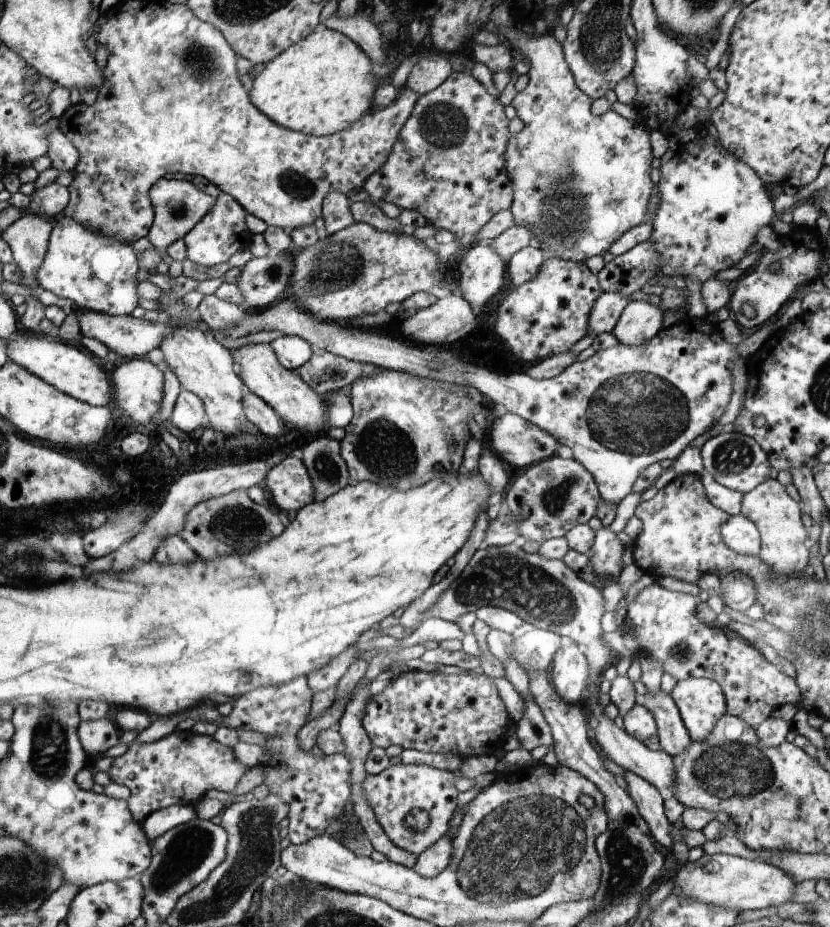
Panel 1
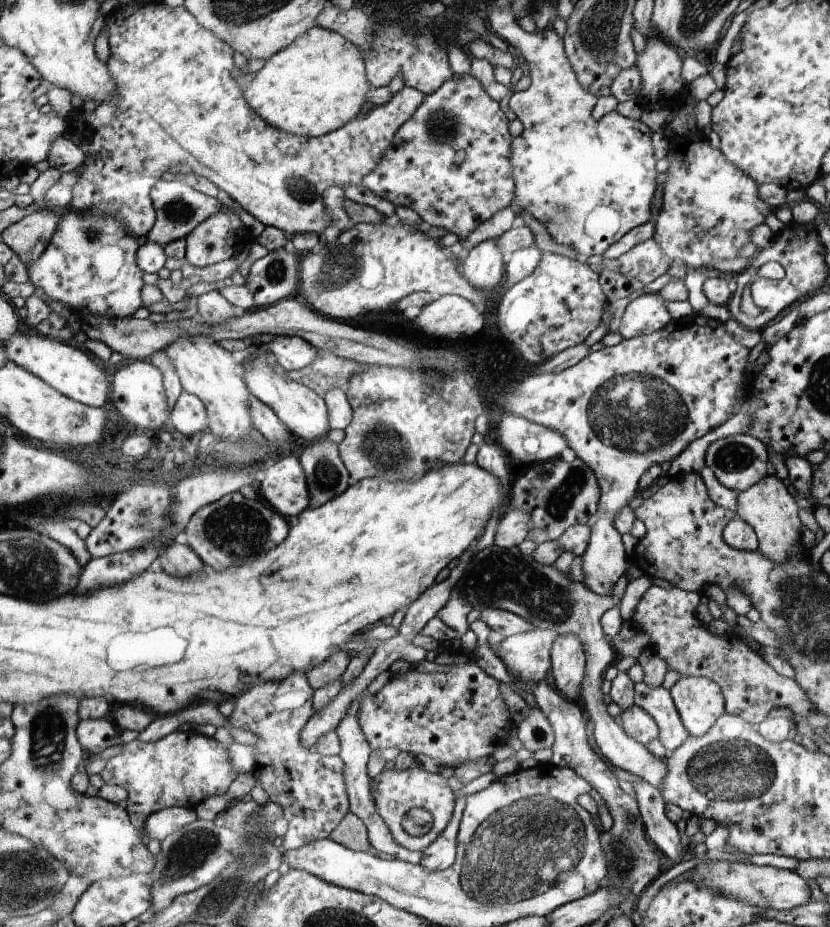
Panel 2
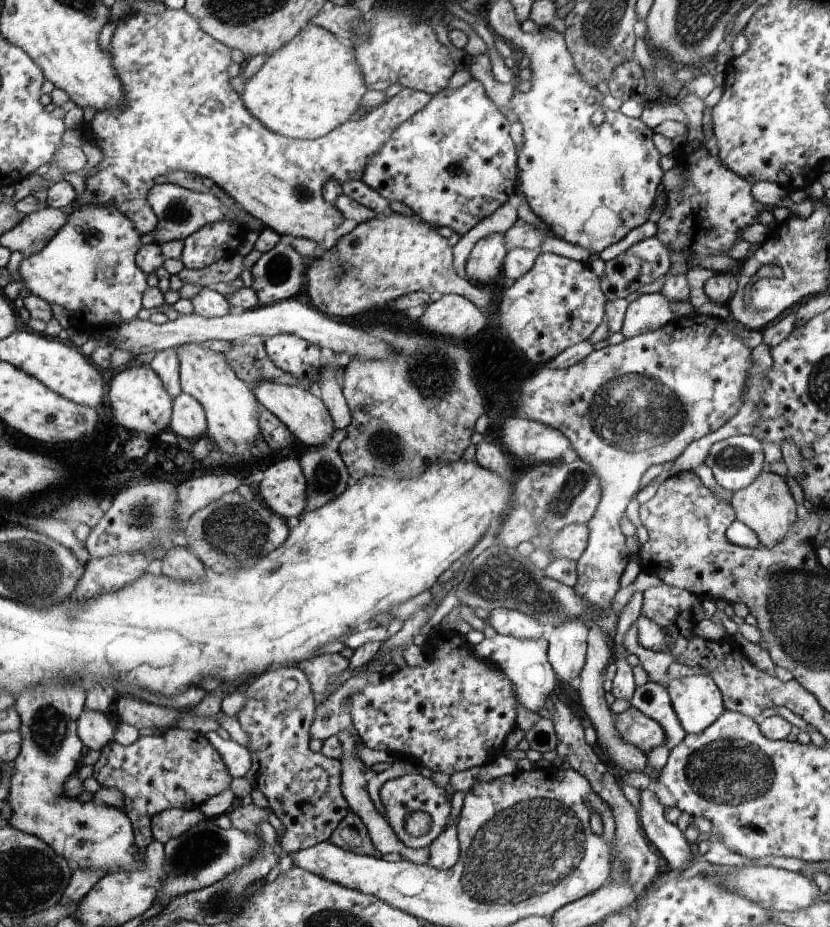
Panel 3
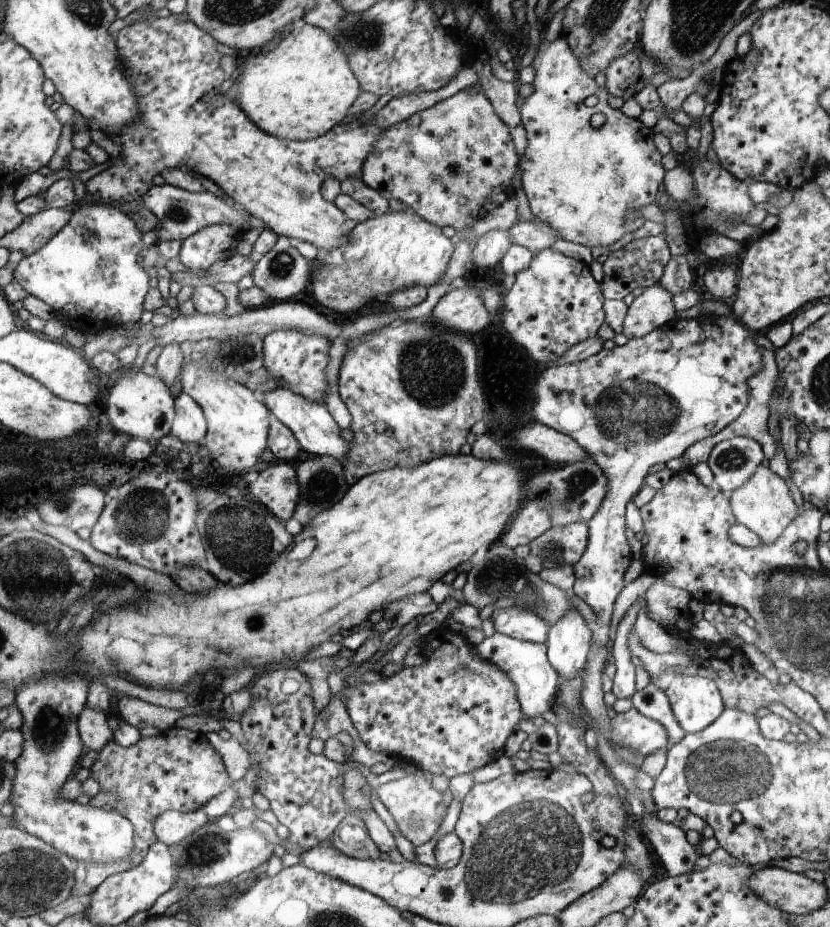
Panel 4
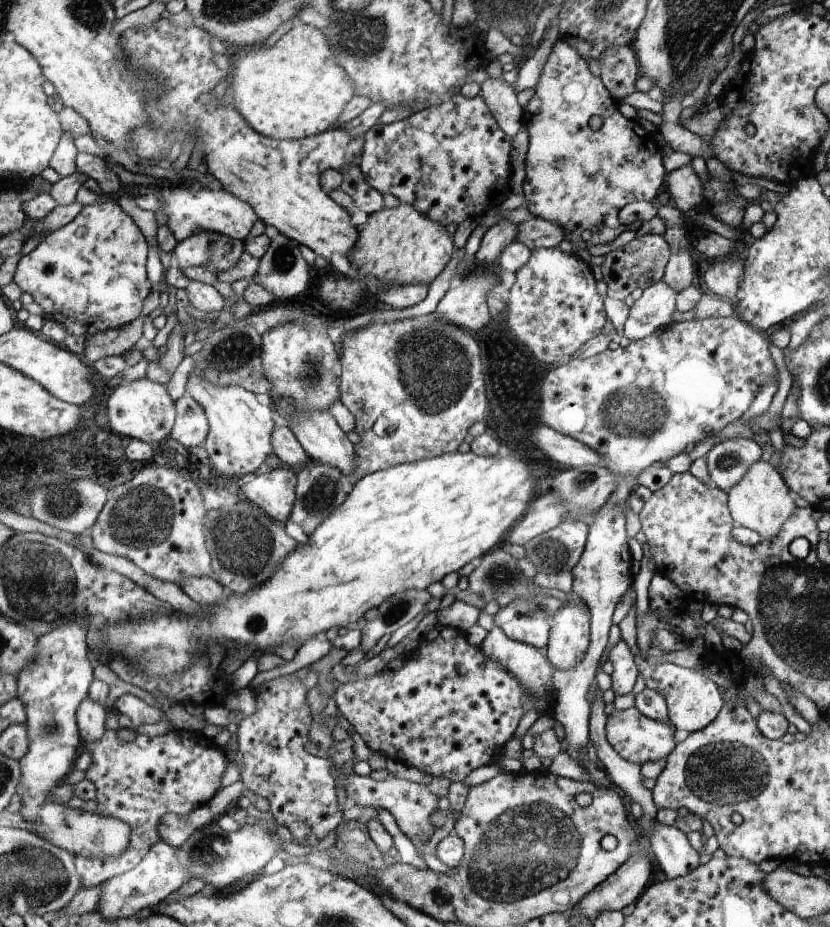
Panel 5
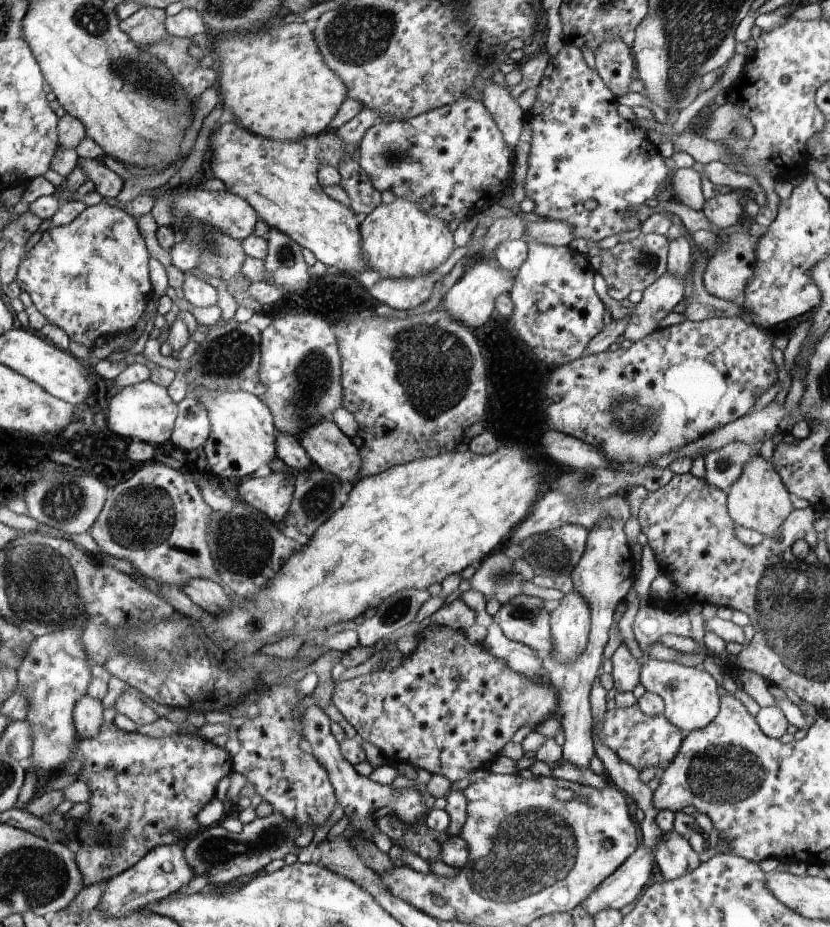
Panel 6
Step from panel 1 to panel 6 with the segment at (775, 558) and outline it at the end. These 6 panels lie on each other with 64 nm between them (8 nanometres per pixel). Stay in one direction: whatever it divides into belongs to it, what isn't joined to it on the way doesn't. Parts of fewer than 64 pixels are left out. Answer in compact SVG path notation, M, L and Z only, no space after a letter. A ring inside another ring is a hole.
M753 454L745 464L743 470L737 478L735 484L729 486L727 490L727 510L737 528L747 528L747 530L757 530L763 536L771 536L777 526L785 522L785 518L793 512L789 504L789 490L785 484L779 480L777 470L771 468L767 460L761 456Z

